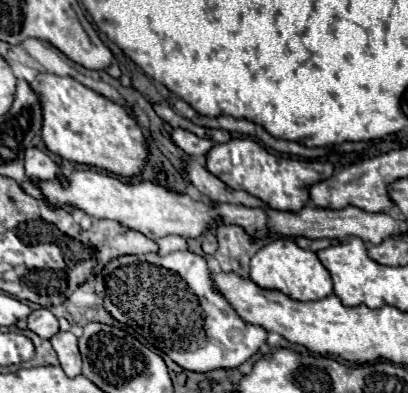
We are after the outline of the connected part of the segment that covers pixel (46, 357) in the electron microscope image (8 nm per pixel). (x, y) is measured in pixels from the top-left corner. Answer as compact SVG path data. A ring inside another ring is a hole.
M26 330L26 334L34 342L34 346L36 346L36 356L30 360L28 366L58 366L58 356L52 350L50 342L44 340L44 338L40 338L40 336L36 336L30 330Z

